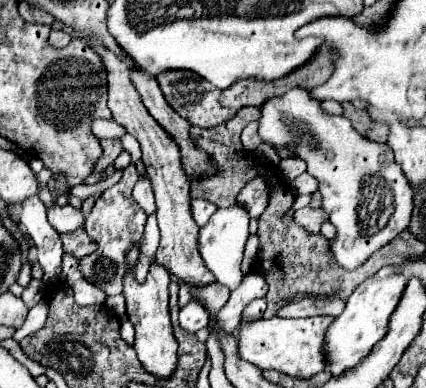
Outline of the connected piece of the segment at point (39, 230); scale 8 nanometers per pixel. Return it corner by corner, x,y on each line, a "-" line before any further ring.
30,197
22,203
20,227
28,233
36,247
36,261
40,263
46,285
56,283
62,271
62,241
46,219
46,207
38,197

